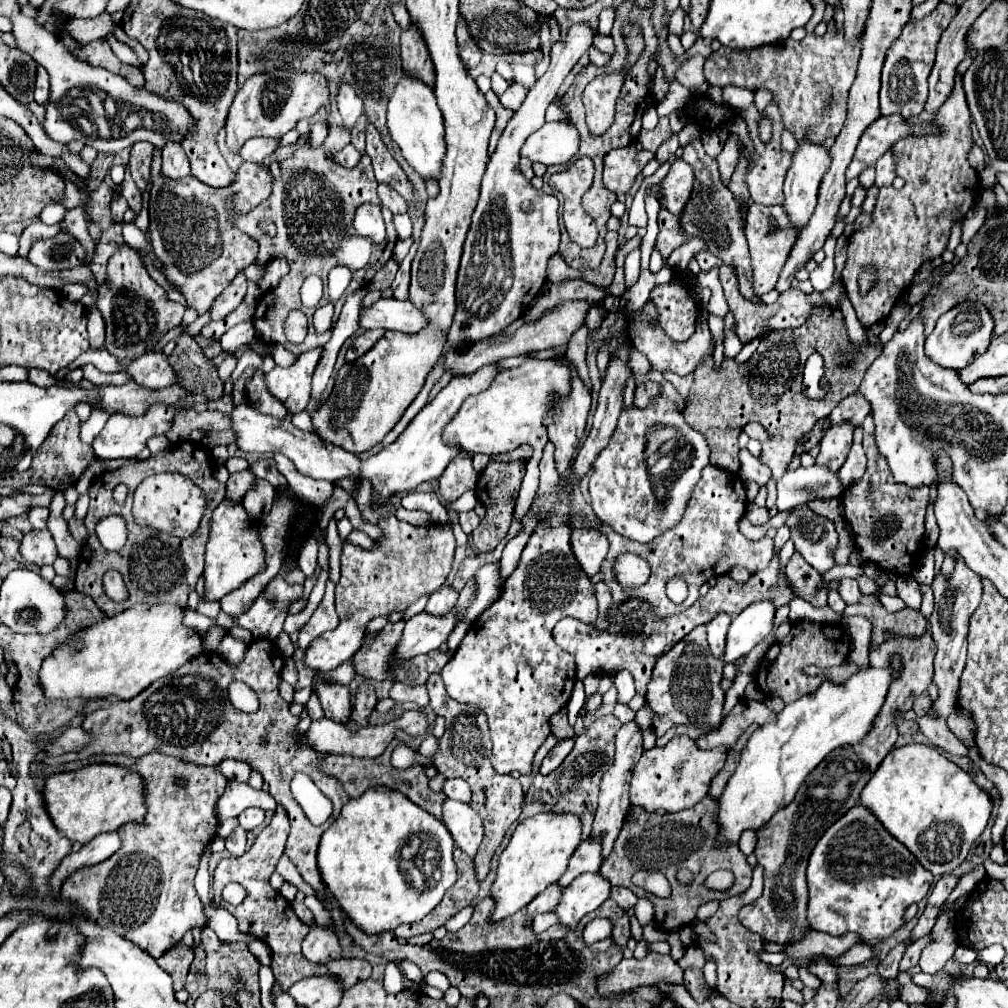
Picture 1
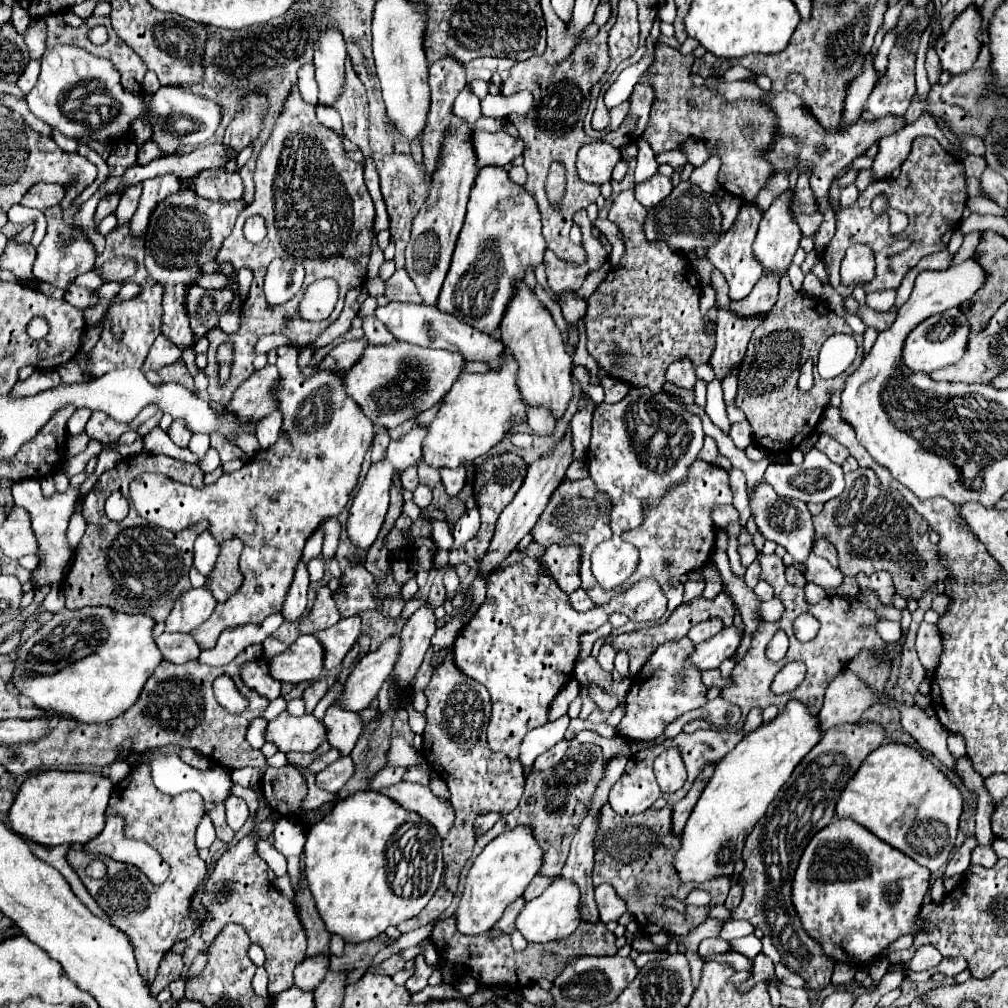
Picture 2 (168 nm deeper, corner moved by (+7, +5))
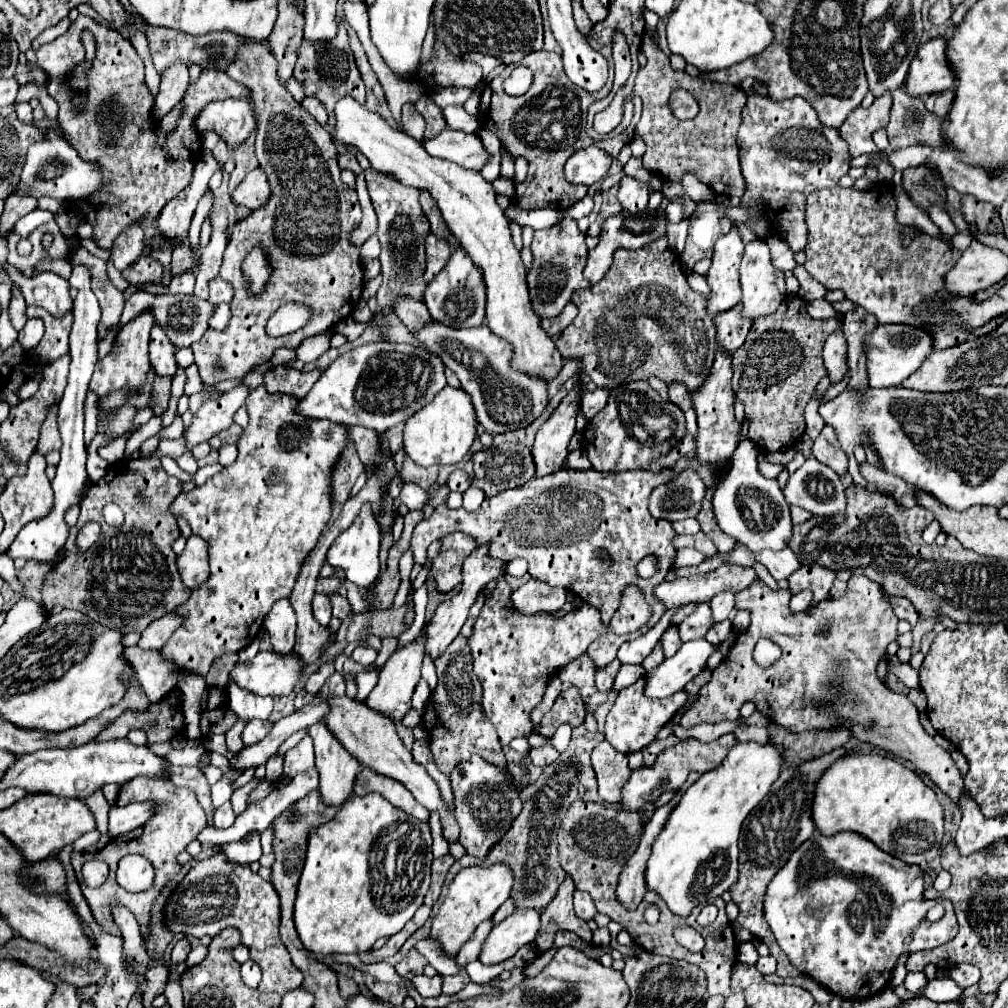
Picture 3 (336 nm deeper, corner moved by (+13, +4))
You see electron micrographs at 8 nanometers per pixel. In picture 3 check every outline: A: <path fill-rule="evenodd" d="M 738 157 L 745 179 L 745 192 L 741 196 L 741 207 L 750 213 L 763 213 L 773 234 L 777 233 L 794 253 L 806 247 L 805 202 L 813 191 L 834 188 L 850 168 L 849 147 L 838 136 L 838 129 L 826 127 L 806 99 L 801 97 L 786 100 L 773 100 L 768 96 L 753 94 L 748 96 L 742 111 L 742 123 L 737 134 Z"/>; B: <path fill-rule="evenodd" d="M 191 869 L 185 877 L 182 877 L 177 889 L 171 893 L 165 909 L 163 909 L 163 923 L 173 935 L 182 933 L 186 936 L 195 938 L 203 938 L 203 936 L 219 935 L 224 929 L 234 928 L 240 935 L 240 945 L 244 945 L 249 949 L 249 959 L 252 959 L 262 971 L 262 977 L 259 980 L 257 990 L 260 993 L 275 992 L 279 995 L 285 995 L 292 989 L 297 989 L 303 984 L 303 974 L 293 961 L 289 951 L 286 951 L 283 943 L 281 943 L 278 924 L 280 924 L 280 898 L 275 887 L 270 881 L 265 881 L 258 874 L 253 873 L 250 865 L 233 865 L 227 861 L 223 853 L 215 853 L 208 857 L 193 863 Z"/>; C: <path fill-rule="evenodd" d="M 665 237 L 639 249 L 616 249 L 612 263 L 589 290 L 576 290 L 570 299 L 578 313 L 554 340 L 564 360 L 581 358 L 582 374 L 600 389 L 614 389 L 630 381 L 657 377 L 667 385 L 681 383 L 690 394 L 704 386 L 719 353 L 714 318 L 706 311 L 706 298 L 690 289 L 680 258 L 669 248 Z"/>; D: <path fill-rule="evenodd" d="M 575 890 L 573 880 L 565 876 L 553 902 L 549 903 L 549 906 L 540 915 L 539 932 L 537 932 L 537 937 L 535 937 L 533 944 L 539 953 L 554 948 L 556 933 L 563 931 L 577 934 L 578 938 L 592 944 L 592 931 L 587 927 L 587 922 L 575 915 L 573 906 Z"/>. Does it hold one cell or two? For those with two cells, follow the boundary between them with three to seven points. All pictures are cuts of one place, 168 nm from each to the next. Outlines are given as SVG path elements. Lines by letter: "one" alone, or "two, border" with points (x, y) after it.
A: one
B: one
C: one
D: one

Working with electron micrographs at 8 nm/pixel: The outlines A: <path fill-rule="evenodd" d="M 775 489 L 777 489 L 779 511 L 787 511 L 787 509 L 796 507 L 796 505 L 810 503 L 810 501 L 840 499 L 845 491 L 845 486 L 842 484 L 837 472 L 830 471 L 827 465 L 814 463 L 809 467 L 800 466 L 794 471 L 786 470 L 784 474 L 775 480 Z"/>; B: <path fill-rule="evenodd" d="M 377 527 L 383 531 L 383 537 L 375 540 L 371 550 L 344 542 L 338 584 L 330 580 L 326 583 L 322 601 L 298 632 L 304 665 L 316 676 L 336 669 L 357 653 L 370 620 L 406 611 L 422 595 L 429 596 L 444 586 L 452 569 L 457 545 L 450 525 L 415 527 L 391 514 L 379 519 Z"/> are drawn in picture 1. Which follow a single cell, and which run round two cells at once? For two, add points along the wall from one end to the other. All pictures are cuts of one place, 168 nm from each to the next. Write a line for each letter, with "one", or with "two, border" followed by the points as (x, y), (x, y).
A: one
B: two, border (336, 584), (334, 610), (338, 623), (331, 630), (316, 637), (306, 647), (305, 652)

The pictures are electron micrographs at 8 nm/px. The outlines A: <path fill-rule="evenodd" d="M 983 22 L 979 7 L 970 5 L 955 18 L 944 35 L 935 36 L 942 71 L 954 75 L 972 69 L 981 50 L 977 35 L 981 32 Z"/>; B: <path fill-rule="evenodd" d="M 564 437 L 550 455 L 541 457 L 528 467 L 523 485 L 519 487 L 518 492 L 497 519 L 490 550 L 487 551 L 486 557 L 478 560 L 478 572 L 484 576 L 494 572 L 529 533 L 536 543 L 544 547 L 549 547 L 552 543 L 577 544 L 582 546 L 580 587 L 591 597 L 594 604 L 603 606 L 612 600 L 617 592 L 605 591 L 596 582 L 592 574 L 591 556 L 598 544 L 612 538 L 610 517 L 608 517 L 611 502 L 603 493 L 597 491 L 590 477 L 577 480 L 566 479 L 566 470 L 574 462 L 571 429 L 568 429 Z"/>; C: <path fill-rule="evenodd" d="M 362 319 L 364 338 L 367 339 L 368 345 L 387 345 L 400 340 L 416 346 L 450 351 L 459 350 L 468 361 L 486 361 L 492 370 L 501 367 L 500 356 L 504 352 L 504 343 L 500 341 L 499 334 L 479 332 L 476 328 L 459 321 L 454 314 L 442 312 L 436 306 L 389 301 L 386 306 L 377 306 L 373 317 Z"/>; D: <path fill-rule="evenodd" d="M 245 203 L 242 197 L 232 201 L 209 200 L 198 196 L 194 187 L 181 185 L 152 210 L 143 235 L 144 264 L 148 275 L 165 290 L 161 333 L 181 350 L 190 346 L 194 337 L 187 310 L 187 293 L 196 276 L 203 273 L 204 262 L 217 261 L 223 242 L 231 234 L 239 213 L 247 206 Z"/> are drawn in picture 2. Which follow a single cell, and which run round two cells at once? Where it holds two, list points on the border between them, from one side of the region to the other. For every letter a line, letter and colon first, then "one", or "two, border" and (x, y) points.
A: one
B: two, border (565, 478), (551, 494), (545, 509), (538, 517), (530, 533)
C: two, border (374, 316), (384, 327), (396, 339)
D: one

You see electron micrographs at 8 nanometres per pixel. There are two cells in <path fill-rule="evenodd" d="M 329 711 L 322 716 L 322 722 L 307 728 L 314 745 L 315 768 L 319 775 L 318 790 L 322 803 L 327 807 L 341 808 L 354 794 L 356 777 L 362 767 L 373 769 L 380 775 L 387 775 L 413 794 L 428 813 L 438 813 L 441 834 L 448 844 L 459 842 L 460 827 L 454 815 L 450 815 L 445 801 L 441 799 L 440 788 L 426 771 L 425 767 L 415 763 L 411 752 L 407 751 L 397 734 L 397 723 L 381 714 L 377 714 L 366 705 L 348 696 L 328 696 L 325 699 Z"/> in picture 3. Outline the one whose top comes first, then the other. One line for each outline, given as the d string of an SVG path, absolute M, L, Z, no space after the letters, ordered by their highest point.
M328 696L325 699L329 711L322 716L322 723L325 724L326 730L349 751L353 758L361 764L362 767L373 769L380 775L387 775L392 779L401 782L401 784L413 794L415 800L420 803L428 813L438 813L441 823L441 834L448 844L459 842L460 827L454 815L450 815L445 801L441 799L440 788L426 771L425 767L415 763L411 752L407 751L403 741L397 734L397 723L391 721L381 714L377 714L366 707L366 705L356 699L348 696Z
M314 723L307 728L307 733L314 745L314 767L319 775L318 790L322 803L327 807L341 808L343 803L354 794L356 777L358 777L362 766L349 751L345 750L345 747L341 746L341 743L337 742L337 739L334 739L330 731L326 730L324 723Z

